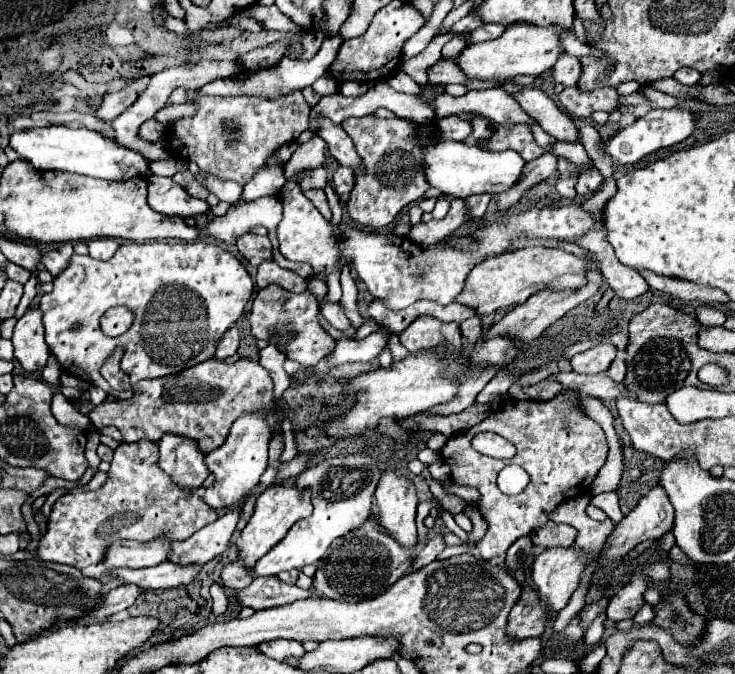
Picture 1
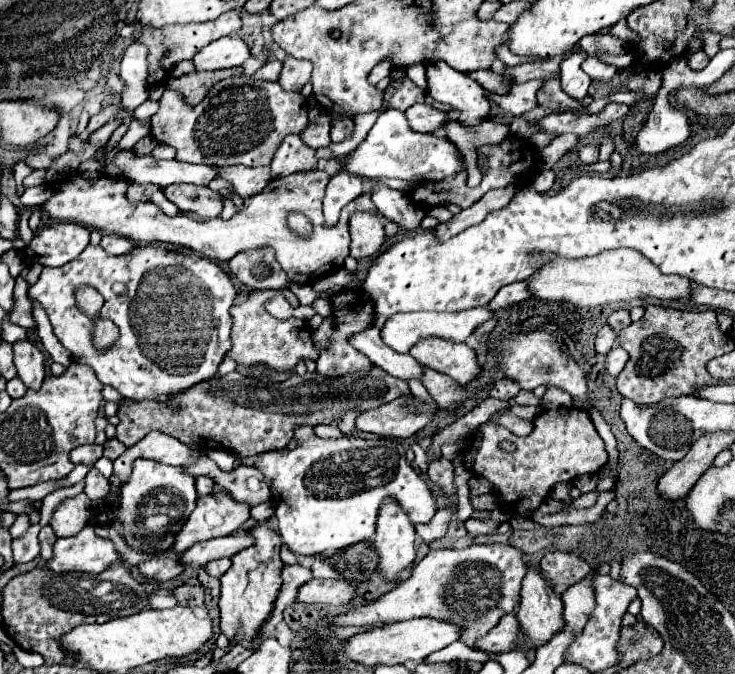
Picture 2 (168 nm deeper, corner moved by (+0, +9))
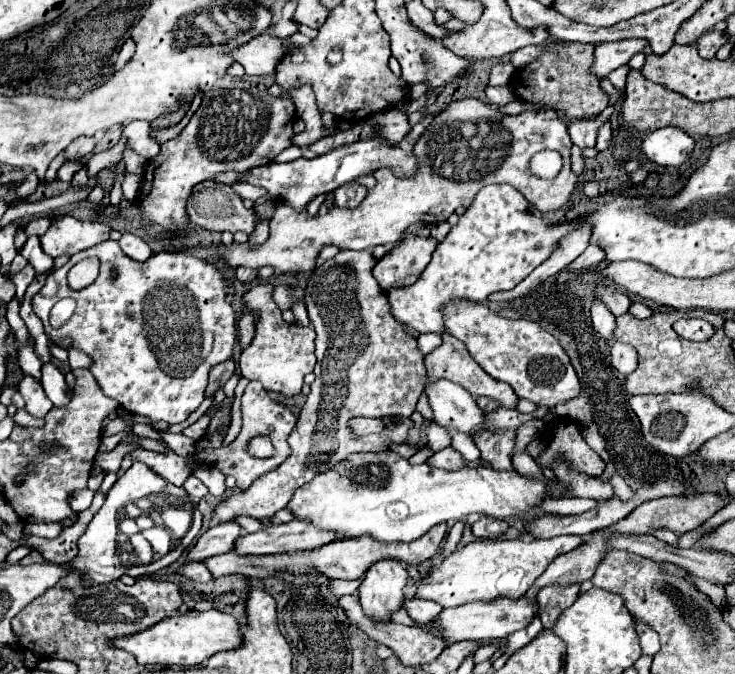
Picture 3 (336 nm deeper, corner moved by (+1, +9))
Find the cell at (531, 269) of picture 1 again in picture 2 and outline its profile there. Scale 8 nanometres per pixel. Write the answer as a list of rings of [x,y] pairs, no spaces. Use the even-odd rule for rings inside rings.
[[[628,248],[604,250],[596,256],[584,256],[584,258],[562,258],[558,254],[548,256],[548,260],[542,262],[542,266],[528,276],[526,284],[528,284],[528,292],[540,300],[556,300],[556,302],[566,300],[584,308],[630,302],[630,300],[638,300],[640,296],[678,300],[678,298],[686,298],[690,292],[688,278],[662,274],[644,256]]]

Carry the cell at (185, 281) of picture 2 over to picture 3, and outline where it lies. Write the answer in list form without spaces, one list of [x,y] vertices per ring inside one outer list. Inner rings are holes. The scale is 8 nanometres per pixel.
[[[115,240],[101,242],[99,246],[75,254],[65,266],[57,268],[47,278],[45,286],[33,296],[33,312],[45,324],[45,332],[51,340],[57,342],[59,338],[73,338],[73,348],[79,348],[93,358],[91,372],[109,398],[121,402],[121,408],[129,410],[131,414],[149,416],[151,420],[163,420],[167,424],[179,424],[197,410],[205,398],[209,370],[215,364],[229,360],[237,344],[235,312],[225,300],[225,284],[213,264],[197,256],[169,252],[155,254],[155,258],[149,258],[147,262],[135,262],[127,258]],[[89,256],[97,256],[101,262],[97,280],[83,290],[71,290],[67,284],[67,272],[71,266]],[[113,266],[117,266],[117,278],[111,278]],[[61,298],[73,298],[75,312],[69,322],[53,328],[49,322],[49,312]]]

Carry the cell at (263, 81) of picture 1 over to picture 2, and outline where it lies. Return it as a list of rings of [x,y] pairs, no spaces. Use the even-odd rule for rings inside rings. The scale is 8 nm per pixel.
[[[270,60],[266,62],[260,70],[256,70],[256,74],[252,76],[254,80],[268,80],[268,82],[278,82],[280,80],[280,72],[282,72],[282,62],[280,60]]]

